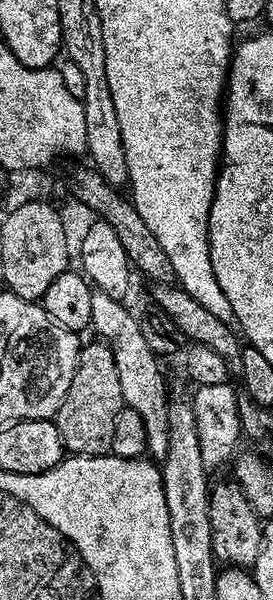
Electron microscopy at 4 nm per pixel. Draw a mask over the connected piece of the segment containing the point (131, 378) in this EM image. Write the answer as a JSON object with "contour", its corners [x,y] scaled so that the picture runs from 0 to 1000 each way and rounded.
{"contour":[[[363,487],[341,488],[330,500],[333,548],[352,550],[348,562],[381,570],[403,580],[403,587],[418,587],[418,608],[432,612],[432,640],[447,640],[454,675],[491,680],[491,687],[520,693],[520,713],[531,715],[542,742],[538,755],[560,765],[597,767],[623,747],[623,655],[615,657],[615,643],[601,638],[590,598],[520,560],[513,530],[484,525],[454,508],[436,497],[407,497]]]}

